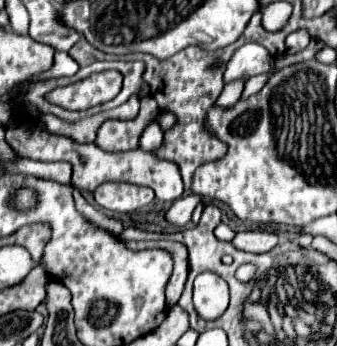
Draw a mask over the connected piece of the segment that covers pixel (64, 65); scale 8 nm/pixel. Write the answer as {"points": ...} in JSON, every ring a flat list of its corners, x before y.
{"points":[[56,51,54,53,54,65,52,65,52,69,46,71,46,73,40,73,38,77,34,77,34,81,46,81,46,79,54,79,54,77,70,77,78,69,80,69,78,63,68,53]]}

